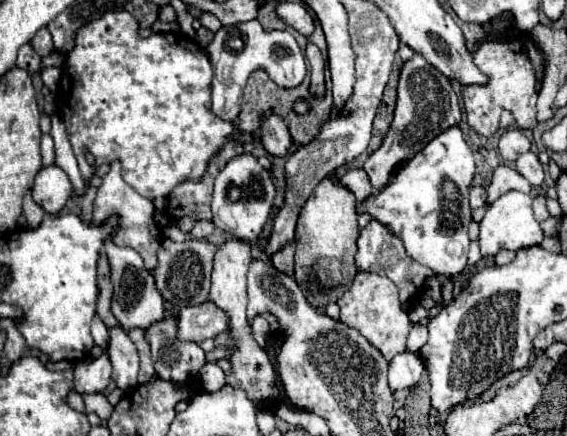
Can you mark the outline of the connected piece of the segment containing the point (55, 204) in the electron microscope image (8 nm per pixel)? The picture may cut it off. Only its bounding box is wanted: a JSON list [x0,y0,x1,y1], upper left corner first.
[32,165,72,215]

